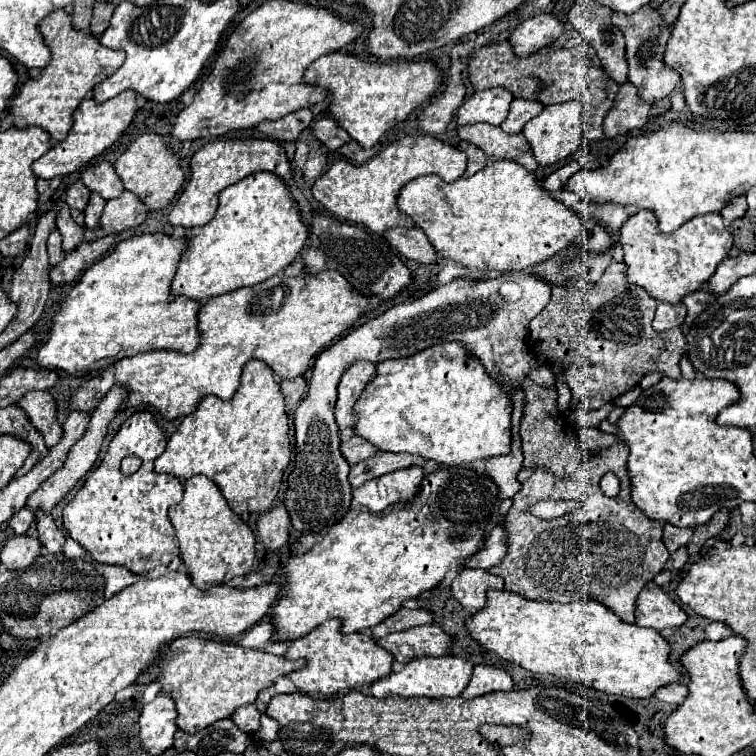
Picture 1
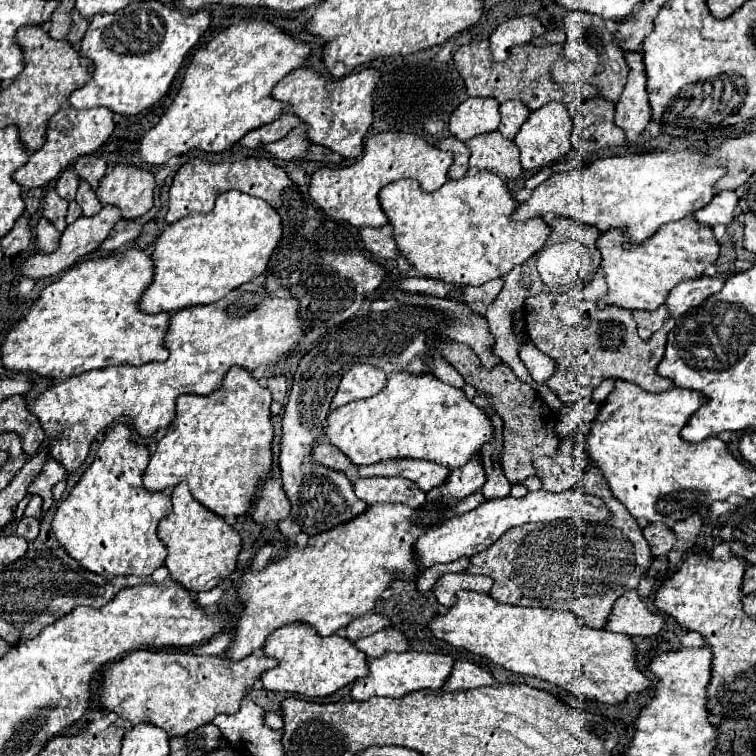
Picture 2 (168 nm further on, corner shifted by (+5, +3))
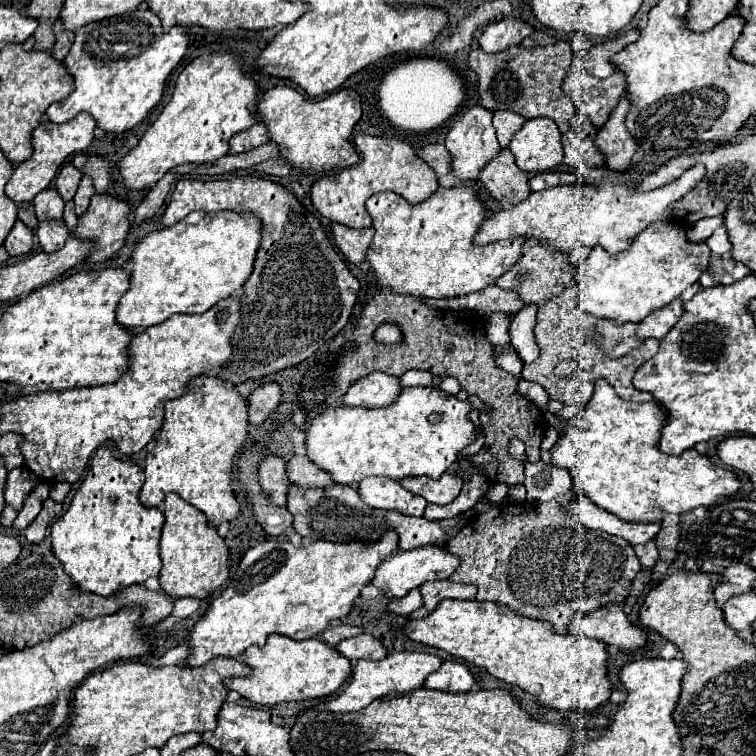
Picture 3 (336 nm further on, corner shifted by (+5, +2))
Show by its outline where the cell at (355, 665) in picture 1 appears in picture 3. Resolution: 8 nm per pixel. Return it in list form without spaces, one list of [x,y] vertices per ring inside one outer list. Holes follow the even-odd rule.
[[[269,635],[263,647],[253,645],[245,651],[245,663],[253,667],[253,673],[241,679],[227,679],[225,683],[229,689],[239,691],[243,697],[259,705],[327,697],[335,693],[351,677],[353,671],[351,661],[339,655],[333,645],[325,643],[319,637],[307,641],[293,641],[291,637]]]

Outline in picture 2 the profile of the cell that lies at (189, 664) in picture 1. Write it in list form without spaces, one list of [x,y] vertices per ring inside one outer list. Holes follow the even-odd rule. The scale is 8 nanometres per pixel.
[[[137,650],[125,654],[119,662],[109,664],[101,674],[101,686],[99,686],[99,706],[103,710],[115,712],[119,718],[127,720],[133,726],[137,724],[153,724],[167,732],[169,738],[173,736],[185,736],[187,732],[209,724],[217,714],[235,714],[239,710],[241,700],[245,698],[245,692],[249,686],[253,686],[259,676],[275,668],[277,664],[273,658],[267,656],[247,656],[243,660],[227,660],[221,656],[195,656],[191,652],[157,652],[157,650]]]

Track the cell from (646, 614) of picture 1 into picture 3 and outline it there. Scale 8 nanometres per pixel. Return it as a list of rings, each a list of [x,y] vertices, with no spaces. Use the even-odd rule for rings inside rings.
[[[613,603],[603,605],[599,611],[577,613],[569,625],[569,633],[601,639],[607,645],[621,649],[643,647],[647,641],[647,631],[633,625],[623,609],[623,603]]]

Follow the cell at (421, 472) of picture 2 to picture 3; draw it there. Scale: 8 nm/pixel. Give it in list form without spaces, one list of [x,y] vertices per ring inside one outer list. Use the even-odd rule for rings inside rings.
[[[451,473],[441,475],[437,481],[435,479],[403,479],[401,485],[413,491],[415,495],[421,495],[429,503],[437,503],[437,505],[451,503],[461,491],[461,481]]]

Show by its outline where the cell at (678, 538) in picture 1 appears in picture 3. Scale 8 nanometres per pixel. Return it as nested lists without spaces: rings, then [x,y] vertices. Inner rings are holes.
[[[651,539],[651,543],[637,545],[635,547],[635,553],[637,553],[637,557],[639,557],[639,561],[641,561],[641,565],[645,569],[651,569],[659,561],[659,549],[657,549],[655,539]]]

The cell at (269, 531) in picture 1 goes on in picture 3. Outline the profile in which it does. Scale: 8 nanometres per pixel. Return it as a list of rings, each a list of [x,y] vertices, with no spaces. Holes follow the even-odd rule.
[[[269,455],[261,461],[259,471],[259,485],[265,491],[265,495],[271,499],[271,503],[279,505],[279,507],[287,507],[287,471],[285,471],[285,461]]]

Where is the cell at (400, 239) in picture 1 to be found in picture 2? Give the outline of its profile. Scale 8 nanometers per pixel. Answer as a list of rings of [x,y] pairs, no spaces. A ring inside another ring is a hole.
[[[391,226],[379,228],[359,228],[359,236],[363,240],[363,248],[377,258],[397,258],[399,252],[395,250],[395,240],[391,234]]]

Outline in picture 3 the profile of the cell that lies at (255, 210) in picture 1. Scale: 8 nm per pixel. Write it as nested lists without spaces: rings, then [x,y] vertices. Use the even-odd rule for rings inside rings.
[[[193,211],[173,227],[147,235],[133,251],[135,267],[131,271],[131,287],[121,297],[117,307],[119,323],[125,325],[127,329],[139,329],[139,327],[147,329],[151,325],[163,323],[175,313],[209,311],[211,305],[229,297],[233,291],[241,289],[243,283],[249,279],[261,237],[263,237],[263,227],[259,227],[259,219],[255,219],[251,211],[241,215],[233,211],[219,211],[219,213]]]

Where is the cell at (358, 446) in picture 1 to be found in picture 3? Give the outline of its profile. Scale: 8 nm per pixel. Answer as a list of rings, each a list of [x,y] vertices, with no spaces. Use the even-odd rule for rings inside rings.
[[[295,455],[287,461],[287,473],[289,481],[301,487],[331,487],[331,475],[327,475],[323,469],[315,467],[307,455]]]

